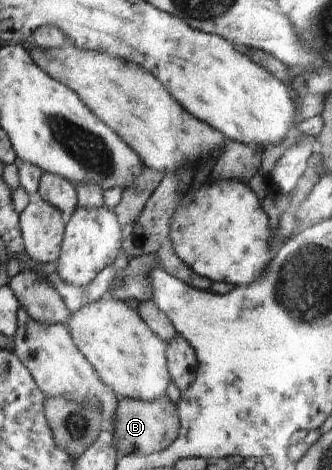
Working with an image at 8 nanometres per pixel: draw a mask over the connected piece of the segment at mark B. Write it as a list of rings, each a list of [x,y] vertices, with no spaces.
[[[166,394],[155,401],[144,401],[135,397],[121,398],[116,408],[116,416],[113,419],[102,418],[102,428],[111,432],[116,448],[131,454],[151,454],[166,449],[177,438],[179,427],[180,420],[176,404]]]

